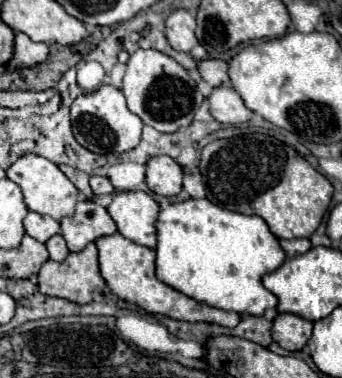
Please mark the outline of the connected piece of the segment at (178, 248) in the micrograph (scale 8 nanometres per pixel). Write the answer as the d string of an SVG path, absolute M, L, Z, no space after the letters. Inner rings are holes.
M188 199L160 211L158 217L158 247L156 247L156 277L176 291L202 301L210 307L236 311L240 315L262 315L264 309L276 309L278 297L264 289L262 277L276 271L284 261L280 241L268 229L266 221L258 215L242 215L222 209L208 199Z

